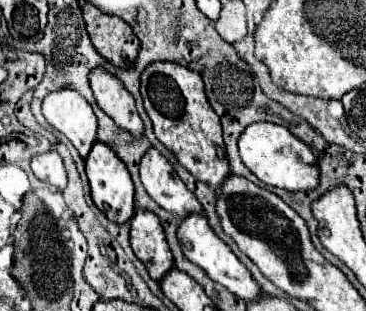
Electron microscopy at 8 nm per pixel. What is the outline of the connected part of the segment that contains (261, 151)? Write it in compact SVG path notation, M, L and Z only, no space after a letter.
M253 122L239 136L239 154L243 164L267 186L285 188L289 192L313 190L319 184L319 166L315 152L295 138L285 126L269 122Z

